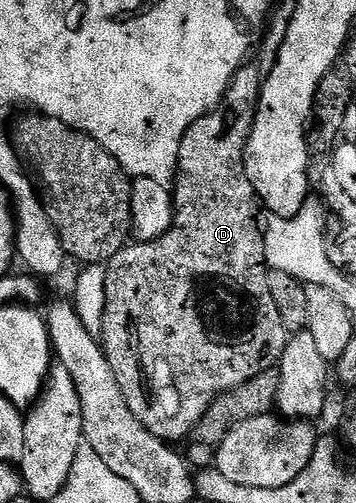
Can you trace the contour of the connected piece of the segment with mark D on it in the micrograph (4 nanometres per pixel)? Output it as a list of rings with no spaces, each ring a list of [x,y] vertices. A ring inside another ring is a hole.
[[[252,61],[244,62],[239,72],[233,77],[229,89],[223,95],[215,108],[205,113],[185,133],[181,141],[179,154],[179,168],[175,170],[173,196],[175,207],[174,223],[157,240],[147,242],[132,242],[122,247],[115,256],[105,264],[107,276],[105,277],[105,317],[103,318],[103,333],[101,342],[103,350],[107,352],[107,360],[113,369],[113,377],[117,377],[117,385],[121,385],[121,393],[125,397],[125,405],[129,405],[129,413],[153,433],[153,437],[162,439],[168,445],[178,444],[178,439],[190,436],[199,423],[199,416],[206,413],[213,405],[218,395],[237,389],[237,385],[245,385],[253,377],[261,373],[278,368],[282,359],[289,332],[287,326],[281,321],[281,313],[277,313],[277,305],[273,302],[273,293],[269,293],[269,268],[265,255],[265,241],[261,226],[261,204],[259,196],[253,189],[253,181],[249,181],[247,172],[247,142],[253,129],[253,121],[257,117],[259,98],[263,92],[264,72]]]

